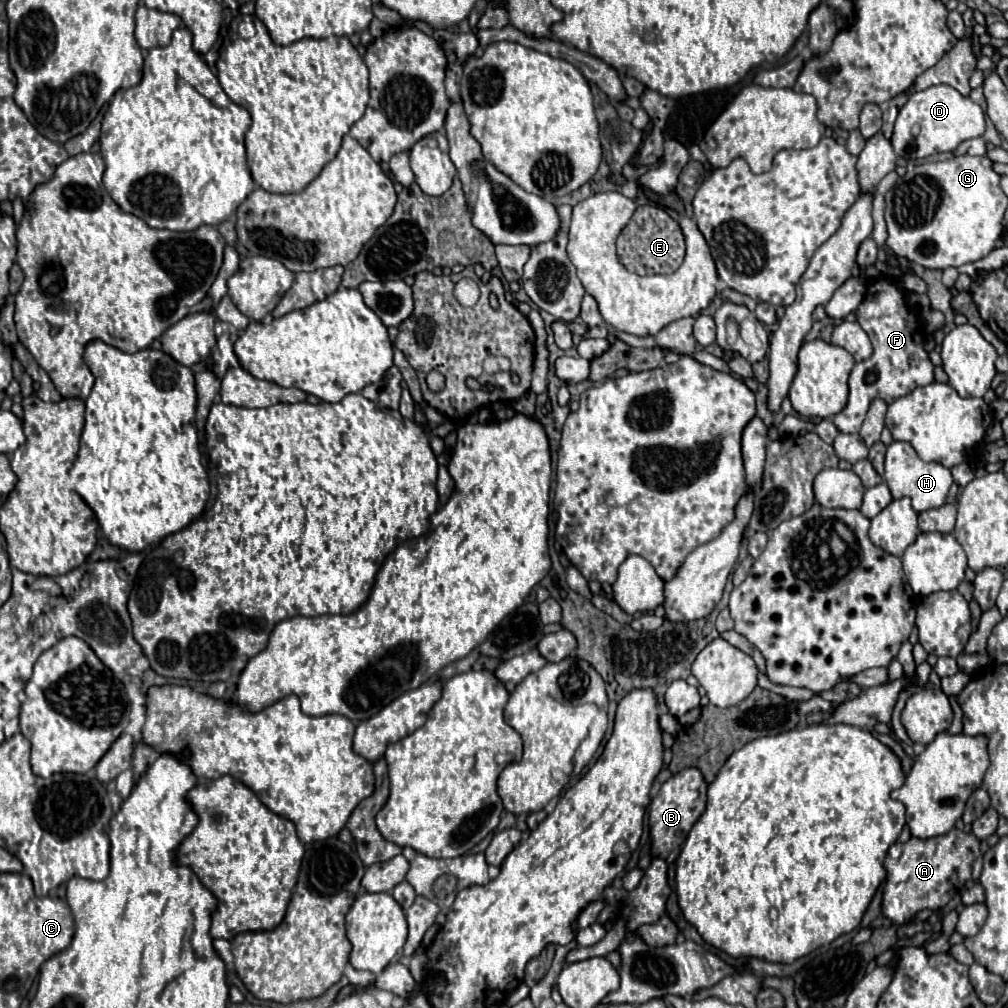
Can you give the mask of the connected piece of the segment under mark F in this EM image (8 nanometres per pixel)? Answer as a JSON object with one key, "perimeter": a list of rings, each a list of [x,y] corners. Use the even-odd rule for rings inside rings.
{"perimeter":[[[882,277],[882,279],[876,279],[874,283],[870,283],[866,295],[864,295],[864,301],[860,303],[860,307],[856,309],[856,317],[858,317],[858,323],[860,327],[868,333],[872,345],[874,345],[874,353],[862,361],[860,365],[854,365],[852,373],[850,373],[850,397],[848,397],[848,405],[844,407],[842,413],[838,413],[832,421],[834,425],[842,431],[842,433],[858,433],[860,427],[862,427],[862,421],[866,417],[866,411],[870,407],[870,403],[874,399],[882,399],[886,401],[888,405],[908,393],[912,393],[916,387],[920,385],[930,385],[934,383],[934,365],[924,349],[924,331],[922,331],[922,325],[920,325],[920,317],[918,313],[908,305],[908,297],[912,293],[906,291],[898,281],[890,279],[890,277]]]}

